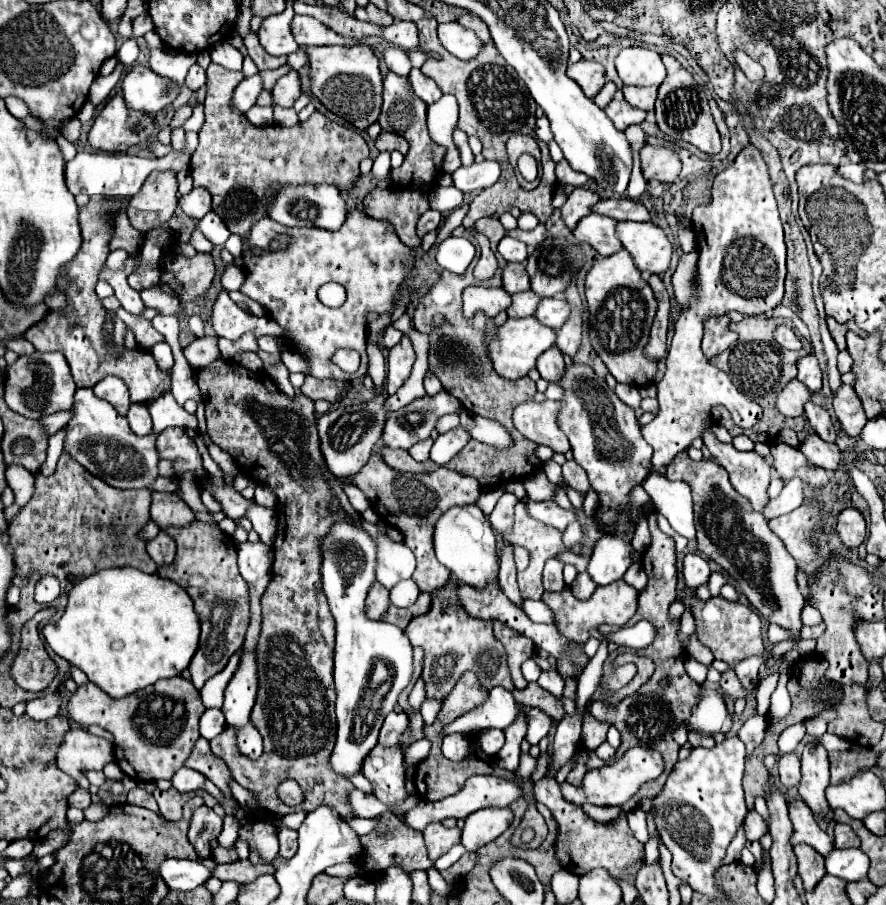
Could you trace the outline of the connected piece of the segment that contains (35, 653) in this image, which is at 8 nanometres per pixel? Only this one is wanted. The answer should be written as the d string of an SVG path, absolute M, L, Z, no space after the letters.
M44 608L22 626L22 646L10 666L10 676L20 688L28 692L44 690L57 673L57 666L49 654L46 654L44 640L38 630L38 626L42 622L48 622L54 612L54 608Z

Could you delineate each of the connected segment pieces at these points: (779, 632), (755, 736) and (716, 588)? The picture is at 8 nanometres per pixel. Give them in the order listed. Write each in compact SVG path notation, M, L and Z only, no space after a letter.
M770 624L767 630L767 637L770 638L770 642L773 644L788 640L790 636L792 636L792 634L790 634L788 630L784 630L784 628L776 624Z
M755 715L755 718L749 718L737 732L737 737L739 737L746 746L746 760L751 756L753 750L762 743L766 727L766 718Z
M712 572L708 581L708 588L710 590L711 595L720 595L720 589L726 583L726 578L720 572Z

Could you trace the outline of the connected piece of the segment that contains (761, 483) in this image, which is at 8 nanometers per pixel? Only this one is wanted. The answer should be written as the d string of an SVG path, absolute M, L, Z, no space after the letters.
M710 428L702 432L702 440L716 462L726 468L734 490L748 498L758 512L762 512L770 500L766 494L770 484L770 464L766 458L754 450L738 452L732 444L722 444Z

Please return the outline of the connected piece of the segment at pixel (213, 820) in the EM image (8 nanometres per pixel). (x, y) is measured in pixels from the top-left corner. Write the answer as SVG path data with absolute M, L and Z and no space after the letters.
M200 806L194 812L190 820L188 840L194 846L200 860L214 860L210 842L220 836L220 830L222 830L222 818L214 810L210 810L208 806Z

